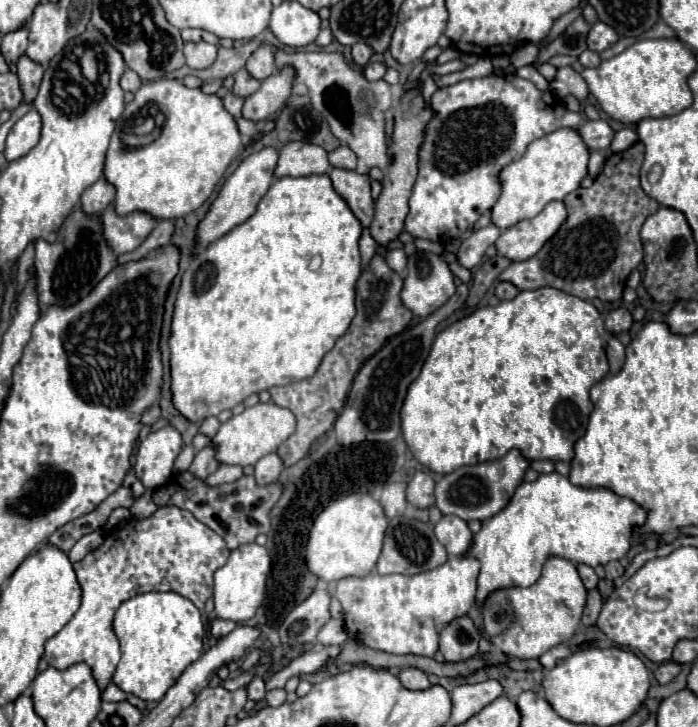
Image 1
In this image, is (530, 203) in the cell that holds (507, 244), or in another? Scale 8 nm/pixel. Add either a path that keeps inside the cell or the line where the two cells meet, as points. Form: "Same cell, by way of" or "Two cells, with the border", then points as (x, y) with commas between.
Two cells, with the border (502, 231), (515, 226), (515, 224), (523, 220), (534, 218), (549, 202), (563, 201)

